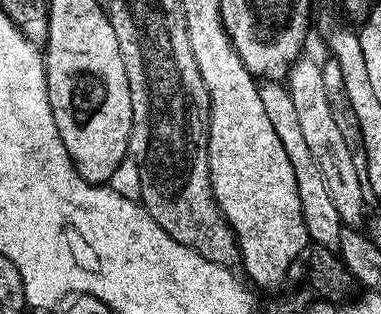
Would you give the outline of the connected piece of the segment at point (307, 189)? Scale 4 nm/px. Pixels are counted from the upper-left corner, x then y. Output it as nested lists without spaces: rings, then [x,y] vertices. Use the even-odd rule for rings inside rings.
[[[266,80],[259,83],[258,93],[260,102],[264,102],[264,114],[268,114],[268,119],[272,122],[284,151],[288,153],[288,162],[292,162],[292,174],[296,174],[296,190],[300,194],[300,210],[304,214],[306,233],[310,235],[315,245],[337,249],[344,225],[340,214],[336,214],[336,206],[332,206],[332,198],[324,186],[324,178],[320,178],[320,170],[312,159],[307,143],[304,142],[287,85],[277,80]]]

